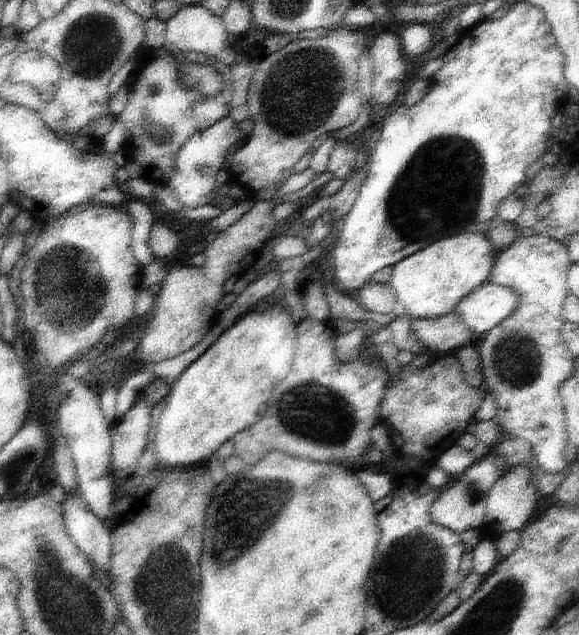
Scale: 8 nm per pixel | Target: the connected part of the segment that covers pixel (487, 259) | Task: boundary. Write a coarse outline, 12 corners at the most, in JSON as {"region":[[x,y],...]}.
{"region":[[480,232],[430,244],[394,266],[410,320],[442,318],[490,280]]}

